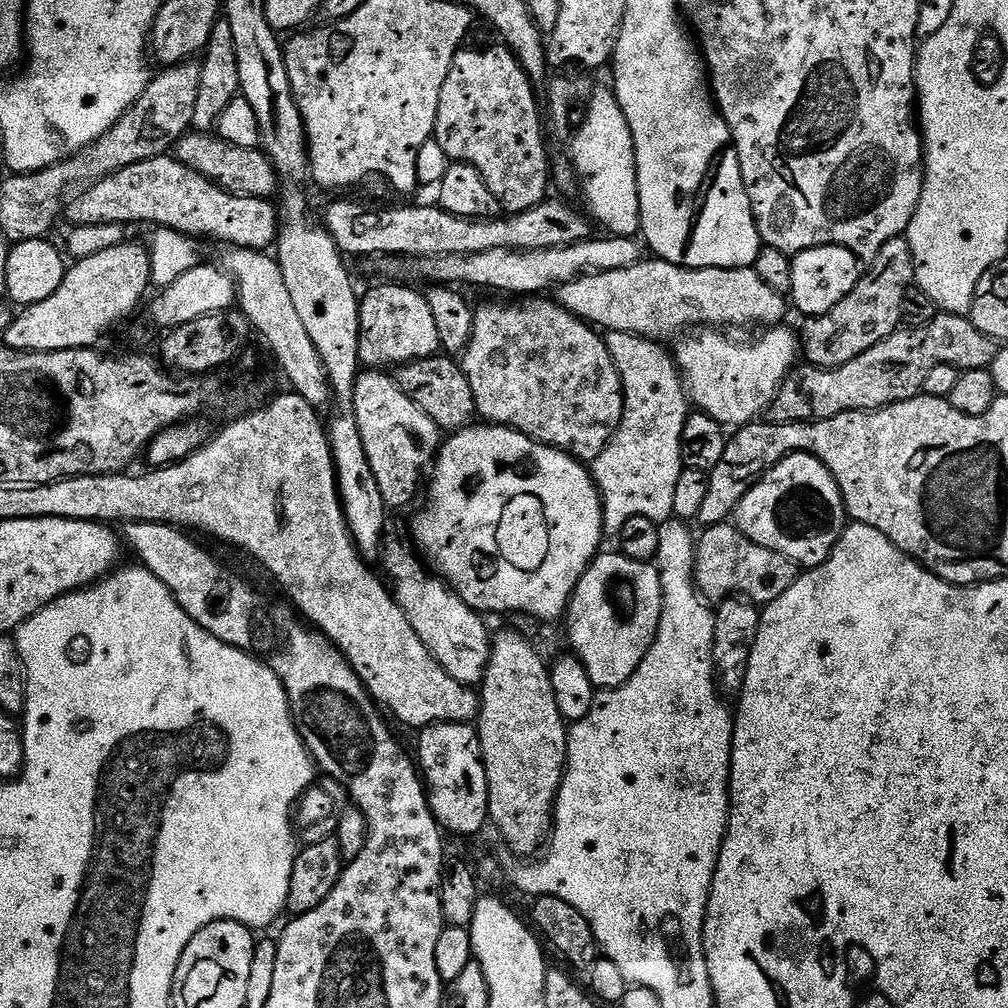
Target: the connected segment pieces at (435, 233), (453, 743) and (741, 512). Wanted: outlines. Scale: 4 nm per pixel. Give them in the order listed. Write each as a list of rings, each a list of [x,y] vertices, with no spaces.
[[[545,199],[543,204],[525,212],[501,215],[501,220],[455,216],[445,208],[431,208],[428,204],[416,204],[413,208],[376,209],[355,204],[352,200],[336,200],[325,210],[322,227],[348,258],[380,256],[420,260],[440,256],[470,256],[503,248],[514,252],[530,252],[574,246],[593,235],[593,225],[583,211],[580,213],[568,204],[552,199]]]
[[[471,723],[467,724],[434,724],[430,728],[425,728],[419,733],[420,740],[418,742],[418,754],[416,760],[419,771],[422,773],[422,779],[426,785],[428,793],[428,805],[432,807],[432,817],[435,818],[437,824],[445,833],[453,832],[456,836],[476,836],[483,830],[484,824],[489,823],[488,818],[488,783],[486,782],[486,770],[484,769],[484,759],[480,757],[480,735],[475,730]]]
[[[793,452],[753,483],[751,490],[736,507],[734,523],[743,536],[758,542],[758,546],[766,546],[790,558],[801,569],[807,570],[825,564],[834,546],[840,541],[840,536],[846,527],[844,499],[830,470],[826,470],[826,466],[817,456],[811,452]]]

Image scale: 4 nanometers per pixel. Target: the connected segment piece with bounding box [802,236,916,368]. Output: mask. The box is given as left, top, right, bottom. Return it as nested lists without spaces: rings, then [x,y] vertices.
[[[896,236],[890,242],[886,242],[886,246],[882,246],[880,255],[876,257],[869,268],[872,269],[869,272],[867,269],[861,275],[860,281],[854,286],[854,290],[850,290],[850,294],[846,294],[846,298],[842,298],[842,302],[838,302],[838,306],[834,306],[834,310],[803,321],[802,356],[803,359],[804,356],[808,359],[805,361],[811,367],[841,368],[846,366],[846,362],[858,358],[858,354],[866,354],[866,350],[870,350],[870,346],[878,346],[878,342],[882,342],[887,336],[892,335],[901,327],[904,314],[904,295],[908,288],[913,287],[916,279],[914,262],[912,261],[907,239],[904,236]]]

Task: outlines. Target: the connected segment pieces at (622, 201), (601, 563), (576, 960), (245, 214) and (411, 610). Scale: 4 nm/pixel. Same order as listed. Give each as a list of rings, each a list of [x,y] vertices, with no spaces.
[[[597,87],[586,104],[588,113],[584,121],[575,129],[570,141],[570,159],[576,169],[578,188],[584,191],[588,199],[587,211],[597,225],[605,228],[605,233],[613,237],[635,237],[640,232],[640,199],[638,198],[638,182],[636,181],[636,151],[634,138],[630,134],[630,126],[626,122],[626,114],[622,114],[622,106],[618,102],[615,91],[611,87]]]
[[[616,550],[606,552],[597,555],[591,566],[582,574],[578,586],[572,591],[572,601],[568,603],[566,613],[568,640],[573,648],[571,651],[576,659],[582,662],[586,674],[590,674],[592,687],[597,690],[622,686],[632,677],[634,670],[642,666],[642,658],[646,658],[654,642],[662,614],[662,582],[660,569],[655,563],[643,564],[621,556]]]
[[[536,896],[533,901],[530,924],[542,937],[543,943],[549,949],[552,947],[569,964],[569,966],[567,965],[569,969],[588,968],[593,963],[592,969],[588,972],[588,984],[592,987],[591,995],[601,1005],[619,1006],[622,998],[628,992],[629,982],[626,978],[622,978],[622,970],[618,970],[618,966],[614,966],[614,962],[598,958],[598,945],[594,938],[594,930],[590,930],[590,922],[586,922],[586,918],[582,918],[582,914],[578,914],[578,910],[574,910],[574,906],[570,906],[570,902],[562,902],[562,898]]]
[[[169,154],[166,156],[159,156],[158,158],[150,158],[146,162],[134,162],[134,166],[126,166],[122,170],[118,170],[117,172],[115,172],[113,174],[113,176],[107,176],[106,178],[102,178],[94,186],[90,186],[90,190],[86,190],[85,192],[79,192],[79,194],[76,195],[75,197],[73,197],[72,200],[67,201],[66,220],[69,220],[69,222],[70,222],[69,225],[75,226],[77,228],[89,228],[90,226],[98,226],[99,224],[122,224],[125,226],[131,226],[131,224],[161,224],[161,226],[162,226],[161,229],[171,230],[177,234],[183,234],[185,237],[188,237],[188,238],[196,238],[196,237],[192,237],[192,236],[206,236],[210,240],[217,240],[217,242],[220,244],[228,244],[228,245],[224,245],[224,246],[231,246],[232,248],[249,248],[251,250],[251,252],[262,252],[262,251],[271,249],[273,247],[273,245],[275,245],[277,243],[277,240],[278,240],[278,233],[280,230],[281,222],[280,222],[280,218],[278,215],[277,205],[275,205],[275,206],[274,205],[275,205],[275,203],[273,203],[272,200],[263,200],[262,198],[250,198],[249,196],[236,196],[232,192],[227,192],[225,188],[219,188],[218,185],[216,185],[214,182],[210,182],[209,180],[207,180],[202,174],[198,174],[194,170],[190,170],[190,168],[188,166],[181,163],[180,160],[177,160],[175,155]]]
[[[390,544],[383,549],[382,565],[388,571],[387,579],[396,580],[394,595],[406,618],[410,618],[414,634],[418,634],[426,650],[434,654],[434,658],[442,666],[442,670],[450,674],[450,678],[460,684],[479,685],[486,674],[492,653],[492,636],[484,625],[485,617],[451,591],[439,575],[429,571],[411,547],[408,549],[400,544]]]

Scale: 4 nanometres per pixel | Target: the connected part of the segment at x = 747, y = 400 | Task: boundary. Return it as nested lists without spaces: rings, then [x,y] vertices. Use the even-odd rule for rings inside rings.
[[[704,326],[681,335],[674,361],[691,403],[705,416],[725,426],[743,426],[759,421],[780,393],[784,379],[797,367],[798,336],[785,326],[776,326],[753,344],[727,340],[727,335]]]

